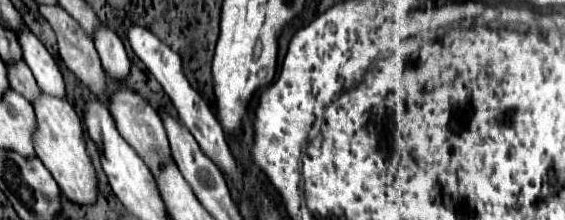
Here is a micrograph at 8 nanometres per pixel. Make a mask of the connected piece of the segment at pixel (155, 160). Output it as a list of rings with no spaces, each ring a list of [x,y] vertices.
[[[126,85],[118,87],[118,91],[110,95],[110,113],[114,115],[114,121],[116,121],[116,127],[118,127],[120,135],[142,157],[142,161],[148,165],[152,175],[158,175],[160,167],[172,161],[170,143],[166,139],[166,129],[164,129],[162,119],[158,117],[158,113],[150,107],[148,101],[144,101],[138,93],[132,93],[132,89],[128,89]]]

